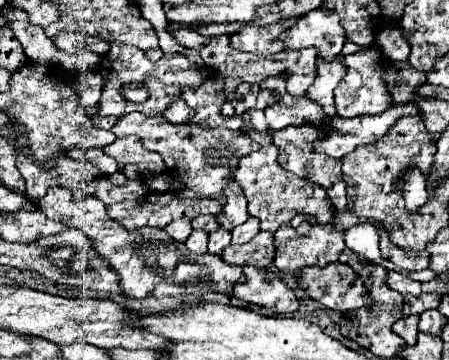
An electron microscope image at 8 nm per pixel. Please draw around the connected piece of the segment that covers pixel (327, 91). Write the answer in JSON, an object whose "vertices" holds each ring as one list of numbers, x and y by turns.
{"vertices":[[346,40,344,42,344,48,342,52,332,60,324,60,324,58,318,58,316,60,316,68,318,68,318,76,312,84,312,88,308,88,308,96,312,96,312,100,316,100,318,104,322,104,324,112,328,112,328,116,334,116,334,88,338,86,338,82,342,80,344,72,346,72,346,66,342,64,342,58,348,56,348,54,354,54,358,52,362,46]]}

